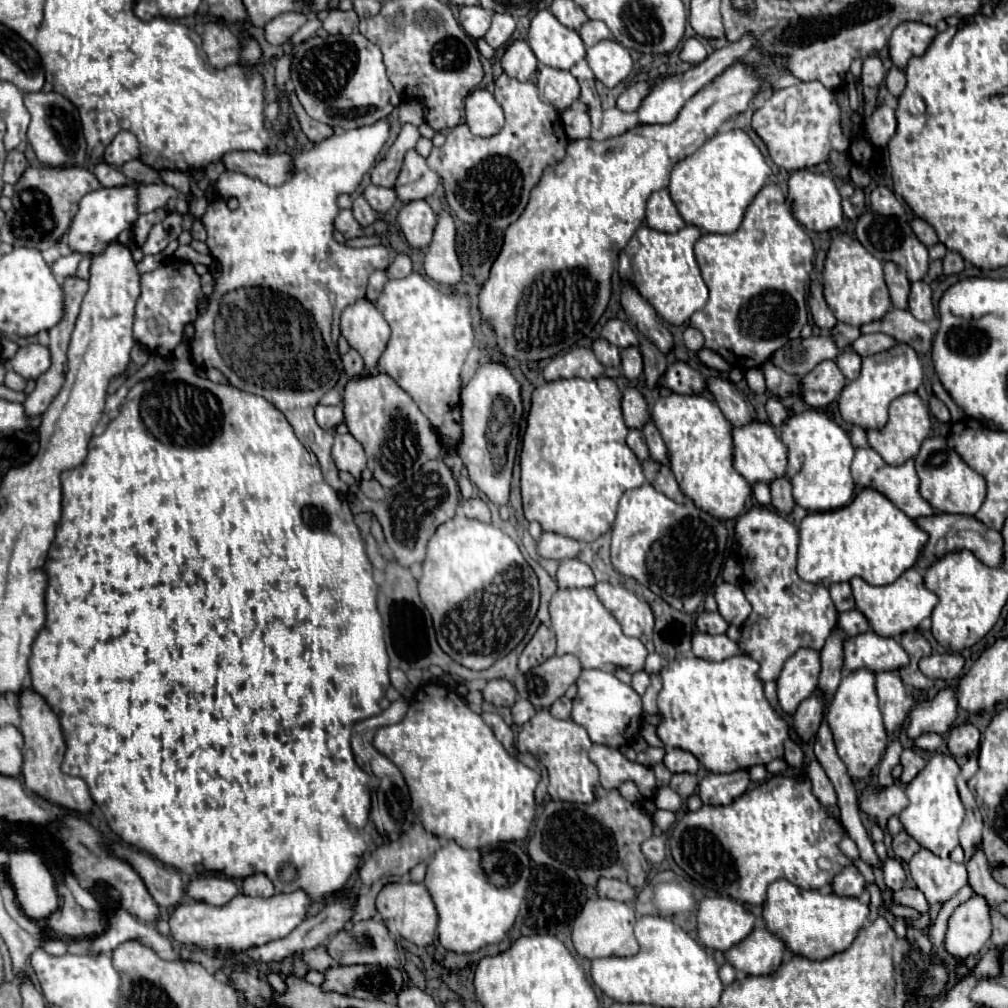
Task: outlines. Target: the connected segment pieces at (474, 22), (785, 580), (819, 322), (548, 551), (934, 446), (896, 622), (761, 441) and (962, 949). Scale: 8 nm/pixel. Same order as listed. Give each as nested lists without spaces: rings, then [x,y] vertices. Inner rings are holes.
[[[461,7],[459,23],[469,37],[479,39],[487,33],[487,29],[491,25],[491,13],[483,7]]]
[[[753,507],[745,515],[741,515],[735,523],[735,541],[739,545],[739,559],[741,559],[741,567],[743,567],[741,585],[743,585],[747,601],[753,607],[751,615],[745,619],[745,625],[741,625],[741,637],[739,637],[737,643],[741,645],[743,653],[747,653],[749,657],[753,657],[759,663],[757,677],[763,683],[775,681],[781,673],[783,663],[797,649],[817,649],[817,651],[821,651],[821,645],[825,645],[825,637],[829,637],[829,633],[833,633],[833,625],[837,625],[837,609],[831,601],[831,595],[829,595],[827,587],[807,583],[797,575],[795,563],[797,563],[799,533],[797,533],[797,527],[793,523],[789,523],[785,517],[781,517],[775,509]],[[781,545],[787,547],[787,557],[785,559],[781,559],[777,555],[777,547],[781,547]]]
[[[813,281],[811,283],[811,291],[809,291],[809,309],[811,309],[811,315],[813,315],[813,321],[819,329],[831,329],[837,319],[835,315],[829,311],[825,299],[823,299],[823,287],[821,287],[821,281]]]
[[[543,531],[541,537],[537,539],[537,553],[543,559],[557,559],[557,561],[571,559],[571,557],[577,557],[579,549],[581,549],[579,541],[563,537],[559,533]]]
[[[931,437],[925,439],[917,457],[915,457],[915,469],[921,481],[921,497],[933,505],[939,513],[963,513],[963,515],[975,515],[985,499],[985,479],[975,473],[965,461],[947,447],[943,437]]]
[[[915,567],[907,569],[891,585],[873,587],[873,585],[865,583],[863,579],[859,579],[859,577],[853,577],[849,581],[849,585],[851,585],[857,609],[861,613],[865,613],[865,617],[869,621],[869,627],[875,633],[881,633],[881,637],[899,637],[901,633],[905,633],[909,629],[915,629],[925,617],[931,615],[933,607],[937,605],[937,595],[923,585],[923,577],[919,575],[919,571]]]
[[[751,421],[743,427],[733,427],[733,465],[749,481],[771,483],[777,477],[785,475],[787,469],[787,449],[781,439],[775,435],[773,427],[763,421]]]
[[[981,895],[959,905],[949,919],[945,949],[959,959],[981,953],[991,941],[991,907]]]

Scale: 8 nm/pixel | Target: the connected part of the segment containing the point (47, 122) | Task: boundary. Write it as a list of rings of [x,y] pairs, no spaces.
[[[27,93],[25,95],[25,107],[31,115],[31,123],[27,129],[27,139],[37,155],[37,159],[47,167],[69,167],[69,165],[83,165],[85,163],[85,137],[81,129],[81,119],[77,107],[61,97],[59,93]]]

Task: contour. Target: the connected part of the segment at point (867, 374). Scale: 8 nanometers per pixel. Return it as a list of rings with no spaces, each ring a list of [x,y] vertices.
[[[895,343],[893,349],[887,349],[885,353],[863,357],[859,377],[855,381],[849,381],[839,395],[839,413],[849,425],[859,425],[863,429],[881,429],[887,423],[889,403],[903,393],[917,391],[921,379],[923,369],[915,349],[905,343]]]

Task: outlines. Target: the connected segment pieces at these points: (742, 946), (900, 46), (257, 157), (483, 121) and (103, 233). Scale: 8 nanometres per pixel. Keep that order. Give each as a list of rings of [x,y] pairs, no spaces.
[[[765,927],[753,929],[745,941],[733,945],[723,955],[729,965],[733,965],[737,971],[743,971],[747,975],[765,975],[779,969],[783,961],[785,945],[771,935]]]
[[[905,21],[901,23],[889,39],[889,55],[897,69],[905,69],[909,57],[923,55],[937,35],[937,29],[919,23],[919,21]]]
[[[235,151],[223,157],[229,171],[245,173],[265,185],[283,185],[293,175],[293,157],[289,153],[255,153],[255,151]]]
[[[473,89],[465,99],[465,123],[473,135],[491,137],[505,123],[503,109],[487,89]]]
[[[115,187],[115,189],[97,189],[87,193],[81,203],[75,219],[71,221],[71,233],[67,233],[67,245],[71,251],[81,255],[101,255],[111,241],[119,237],[121,231],[129,229],[137,219],[137,187]]]

